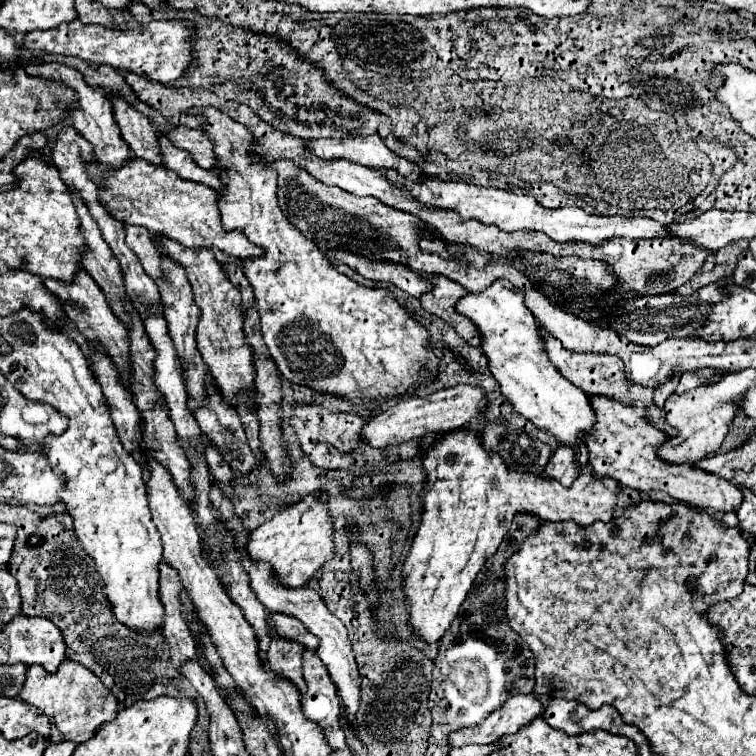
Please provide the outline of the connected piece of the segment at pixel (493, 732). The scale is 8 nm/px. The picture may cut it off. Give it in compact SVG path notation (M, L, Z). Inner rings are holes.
M534 692L516 694L508 698L498 710L494 710L482 724L452 732L450 746L460 748L466 744L494 744L502 736L518 732L522 726L530 724L534 718L542 714L544 706Z

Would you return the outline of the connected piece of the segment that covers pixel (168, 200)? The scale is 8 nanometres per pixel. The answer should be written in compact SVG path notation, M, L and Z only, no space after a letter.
M142 158L126 160L120 168L110 168L100 162L84 162L84 168L94 184L98 184L102 206L124 224L140 224L154 234L164 234L178 240L186 248L214 248L232 258L246 260L262 256L262 248L250 244L240 230L226 232L218 214L218 192L206 184L178 178L166 166L154 166Z

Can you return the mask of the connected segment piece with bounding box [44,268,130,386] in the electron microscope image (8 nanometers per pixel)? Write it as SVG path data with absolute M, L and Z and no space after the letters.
M78 268L76 270L76 278L72 282L58 282L54 278L44 278L44 286L60 298L62 310L66 310L66 316L82 330L82 334L84 334L86 340L98 340L98 342L102 342L106 354L116 364L116 368L118 368L118 372L122 376L122 382L128 386L128 378L130 378L128 332L126 332L126 326L122 326L122 322L118 322L118 318L110 310L110 304L106 302L106 296L102 294L102 290L94 282L94 278L90 278L90 274L86 274L86 270Z

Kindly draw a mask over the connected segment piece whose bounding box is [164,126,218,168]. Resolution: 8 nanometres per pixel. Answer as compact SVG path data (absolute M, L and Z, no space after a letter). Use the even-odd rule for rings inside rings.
M178 126L172 132L164 132L170 142L174 142L174 146L182 148L182 150L190 150L192 158L198 162L198 166L202 168L214 168L218 164L218 158L214 154L214 142L210 142L208 134L204 134L202 128L184 128Z

